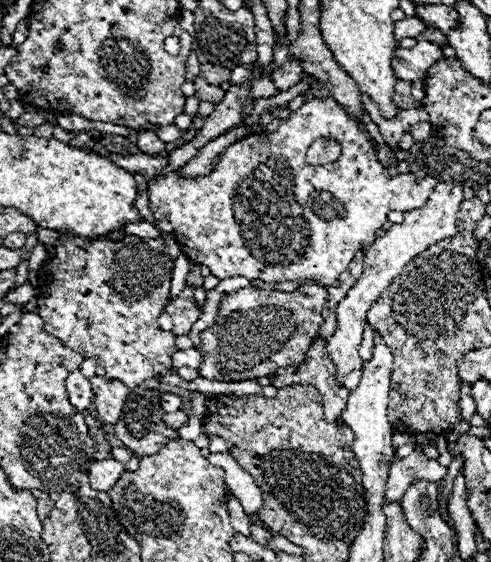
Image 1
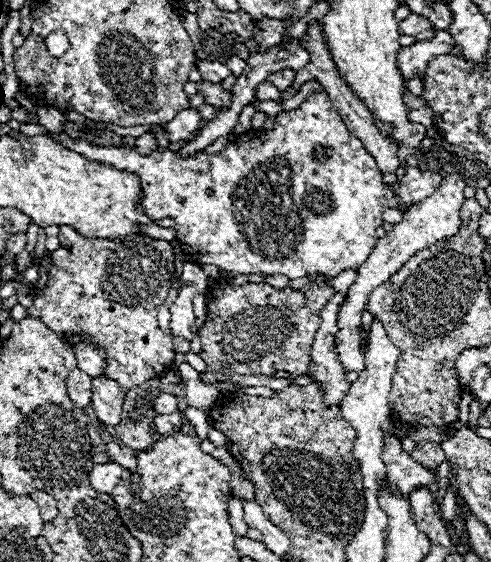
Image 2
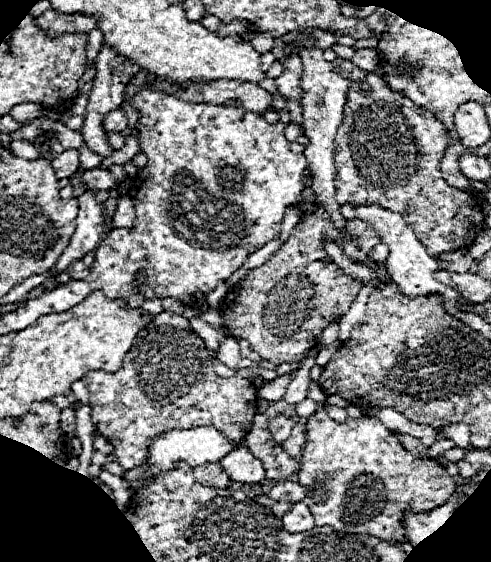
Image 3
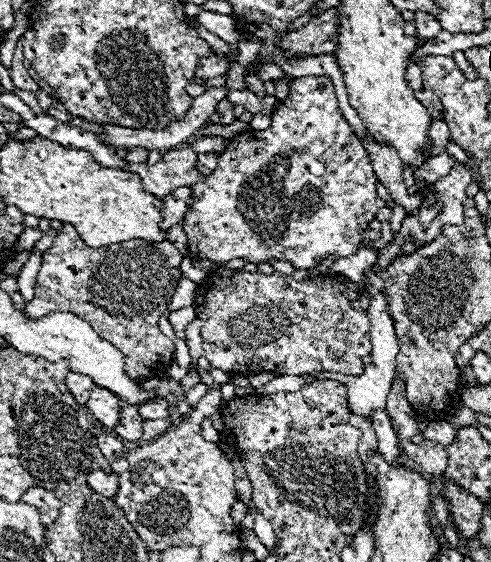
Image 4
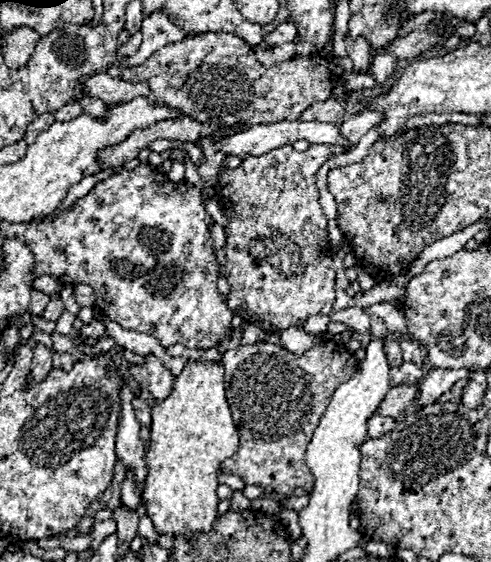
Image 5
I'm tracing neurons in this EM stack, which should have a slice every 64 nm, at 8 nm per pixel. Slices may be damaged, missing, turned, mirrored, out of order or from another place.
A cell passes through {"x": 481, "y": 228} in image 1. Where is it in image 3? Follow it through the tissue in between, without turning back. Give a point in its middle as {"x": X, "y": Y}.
{"x": 365, "y": 58}

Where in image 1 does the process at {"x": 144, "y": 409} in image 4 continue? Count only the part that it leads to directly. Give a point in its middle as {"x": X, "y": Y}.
{"x": 170, "y": 403}

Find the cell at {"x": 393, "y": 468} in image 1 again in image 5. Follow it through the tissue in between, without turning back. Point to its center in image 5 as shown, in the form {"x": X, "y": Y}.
{"x": 279, "y": 264}

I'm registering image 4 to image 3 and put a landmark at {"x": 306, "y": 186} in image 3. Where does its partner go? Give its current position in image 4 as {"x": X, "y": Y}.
{"x": 357, "y": 262}

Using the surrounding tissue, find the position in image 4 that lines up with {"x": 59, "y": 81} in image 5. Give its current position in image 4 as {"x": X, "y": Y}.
{"x": 476, "y": 133}

